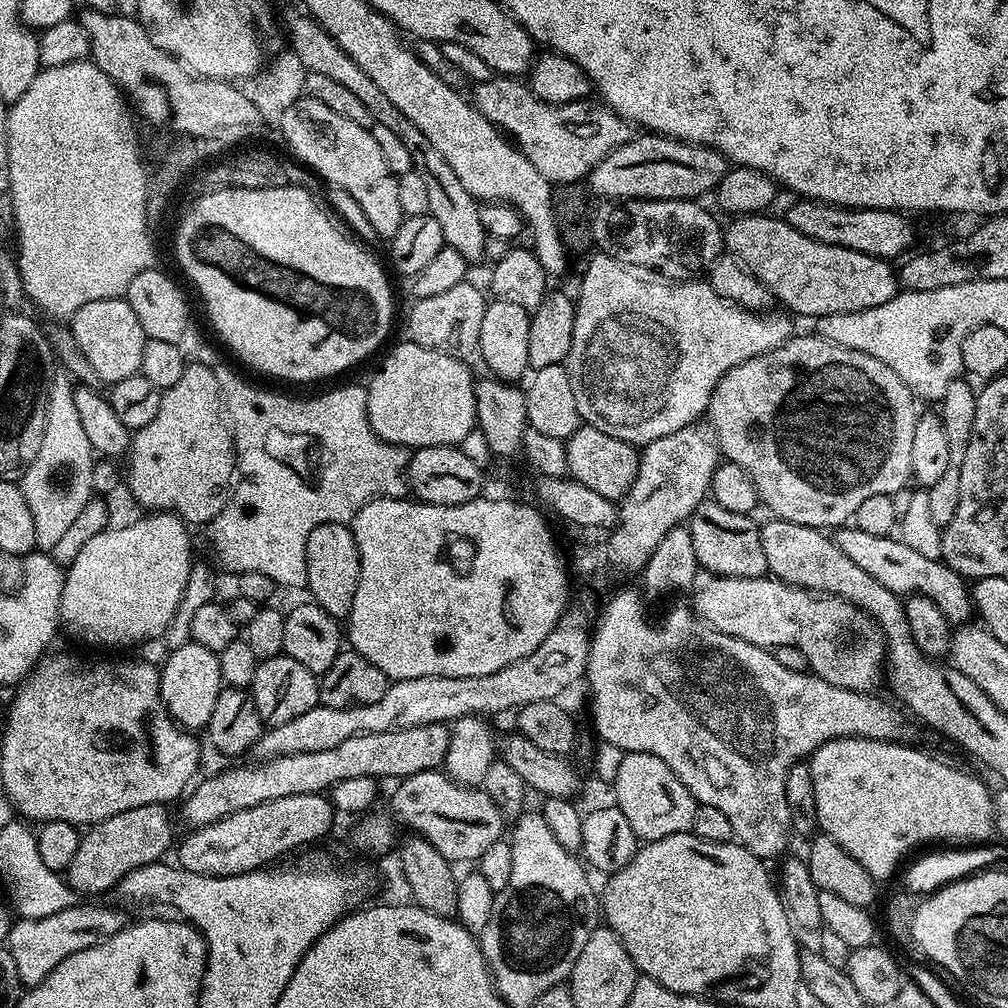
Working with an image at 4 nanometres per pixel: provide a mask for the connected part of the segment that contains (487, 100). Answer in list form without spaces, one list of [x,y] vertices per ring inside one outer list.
[[[503,74],[473,83],[471,87],[472,105],[481,116],[511,137],[534,170],[538,170],[538,174],[553,186],[583,181],[592,168],[606,158],[606,154],[634,136],[633,125],[607,104],[592,98],[569,104],[548,104],[533,94],[523,79]]]

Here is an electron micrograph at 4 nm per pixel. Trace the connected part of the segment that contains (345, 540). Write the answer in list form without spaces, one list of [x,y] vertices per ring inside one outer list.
[[[319,524],[310,530],[310,536],[306,538],[306,578],[308,579],[307,591],[312,591],[311,599],[322,610],[326,610],[331,616],[337,618],[347,617],[352,609],[354,594],[358,590],[358,578],[360,577],[360,555],[358,546],[354,542],[354,534],[348,524]]]

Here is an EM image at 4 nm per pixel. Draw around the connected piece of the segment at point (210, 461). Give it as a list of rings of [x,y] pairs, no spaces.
[[[189,363],[178,382],[160,392],[156,417],[131,433],[127,460],[126,488],[128,484],[129,494],[144,510],[173,512],[189,526],[211,525],[212,520],[223,510],[234,480],[234,437],[222,411],[222,393],[211,367]]]

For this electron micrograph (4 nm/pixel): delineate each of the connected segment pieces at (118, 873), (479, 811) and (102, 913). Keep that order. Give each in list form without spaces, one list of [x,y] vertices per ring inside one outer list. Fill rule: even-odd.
[[[147,804],[134,810],[122,810],[110,818],[91,825],[81,835],[78,852],[70,862],[66,883],[73,892],[96,898],[99,892],[115,889],[117,882],[138,866],[163,861],[172,844],[172,824],[168,821],[169,809],[163,804]]]
[[[433,770],[431,772],[419,772],[413,776],[405,776],[399,781],[396,793],[392,796],[392,812],[408,827],[409,833],[421,836],[442,854],[450,862],[456,860],[479,861],[482,854],[486,854],[489,846],[494,846],[505,835],[504,824],[506,818],[494,806],[494,802],[488,797],[487,792],[480,786],[469,786],[460,784],[457,780],[448,777],[448,773],[443,770]]]
[[[77,902],[66,910],[58,910],[56,914],[46,914],[46,918],[37,920],[17,919],[9,927],[6,947],[14,958],[14,966],[18,966],[18,978],[21,985],[31,986],[42,981],[70,954],[78,954],[78,950],[86,950],[101,940],[113,936],[125,927],[126,919],[120,912],[112,908],[103,908],[100,902]]]

